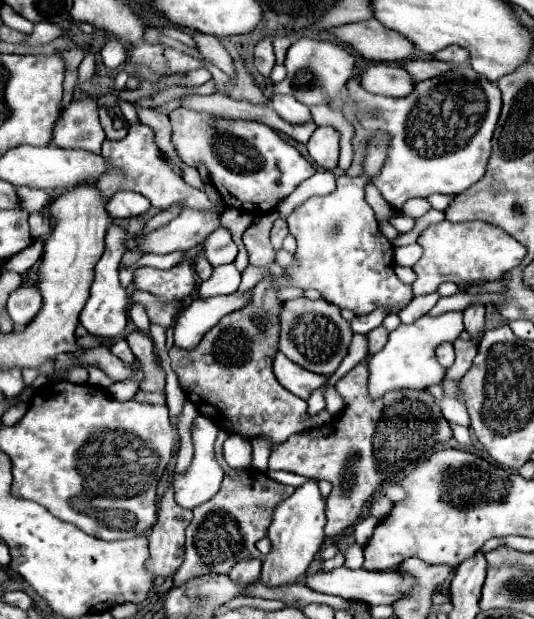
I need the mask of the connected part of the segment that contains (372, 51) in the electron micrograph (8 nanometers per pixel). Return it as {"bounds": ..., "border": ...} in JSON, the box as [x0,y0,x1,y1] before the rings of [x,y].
{"bounds":[332,18,418,62],"border":[[[376,18],[366,22],[344,24],[336,28],[332,34],[336,34],[342,42],[352,44],[354,50],[360,52],[366,60],[404,62],[418,54],[416,46],[406,36],[400,36],[390,28],[384,28]]]}

